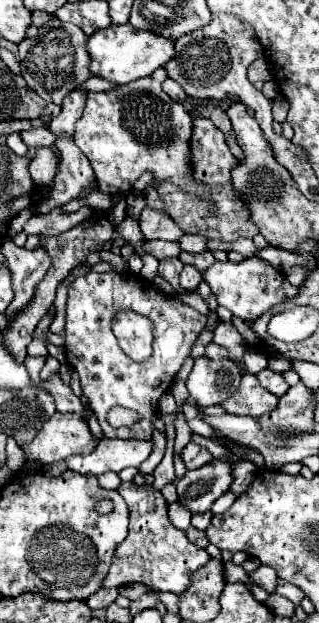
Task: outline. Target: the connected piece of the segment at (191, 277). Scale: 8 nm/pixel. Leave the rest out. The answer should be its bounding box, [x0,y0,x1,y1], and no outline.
[179,266,203,290]

